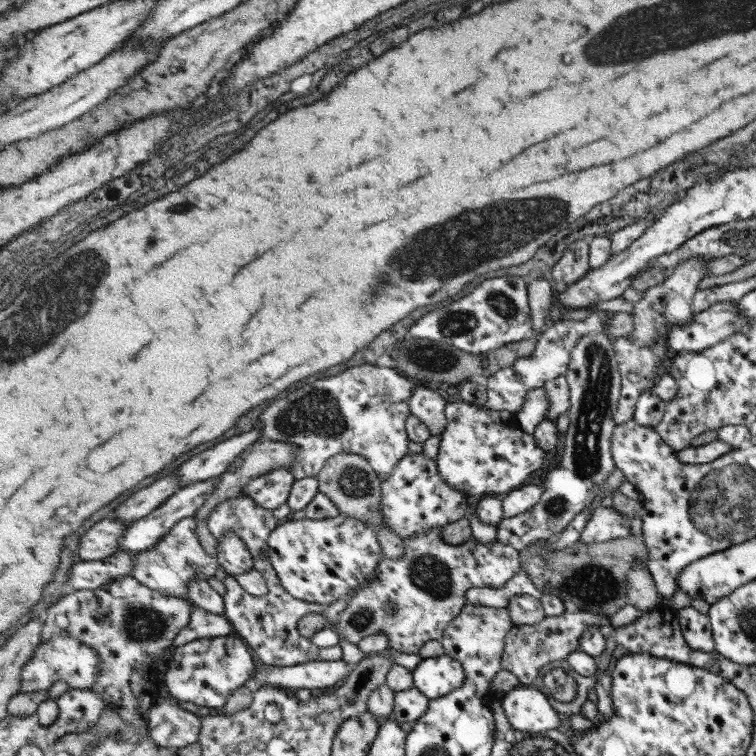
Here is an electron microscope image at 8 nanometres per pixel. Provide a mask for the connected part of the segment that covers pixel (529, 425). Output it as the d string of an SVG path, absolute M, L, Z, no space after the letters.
M547 390L529 391L525 405L517 415L522 430L534 434L537 431L537 426L546 420L551 408L552 403Z

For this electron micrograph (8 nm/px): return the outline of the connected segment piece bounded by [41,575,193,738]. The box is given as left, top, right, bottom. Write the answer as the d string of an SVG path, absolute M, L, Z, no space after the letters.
M123 575L93 590L79 590L63 595L48 608L41 642L53 635L69 631L83 644L94 648L100 662L97 681L91 691L107 702L109 711L123 718L138 736L152 734L149 714L159 699L157 674L153 672L158 656L191 620L193 605L181 597L163 594L149 588L133 575Z

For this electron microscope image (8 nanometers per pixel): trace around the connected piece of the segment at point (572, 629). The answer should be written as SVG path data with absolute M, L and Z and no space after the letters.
M568 608L561 616L546 617L539 624L513 626L508 632L506 638L506 648L503 654L503 669L513 671L519 678L521 685L534 685L535 678L541 674L541 668L547 666L549 662L564 661L576 650L578 650L578 642L583 633L593 625L605 626L610 621L606 621L605 614L595 614L589 610L578 610Z

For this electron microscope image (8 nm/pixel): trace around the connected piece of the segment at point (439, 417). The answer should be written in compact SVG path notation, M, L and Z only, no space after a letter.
M421 385L414 390L410 399L410 413L417 416L432 431L432 436L441 436L446 430L448 419L446 418L446 407L448 402L437 394L437 391L430 390Z

